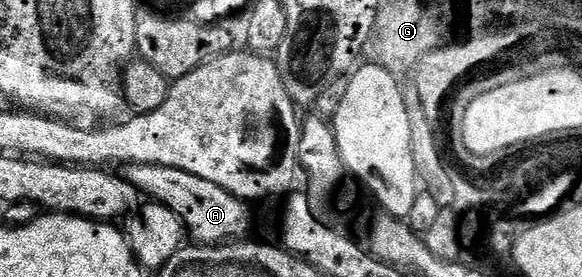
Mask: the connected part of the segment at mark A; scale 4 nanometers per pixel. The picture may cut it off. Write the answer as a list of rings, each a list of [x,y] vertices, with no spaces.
[[[134,162],[123,167],[122,176],[134,184],[134,188],[145,199],[162,203],[170,208],[170,212],[174,212],[174,216],[181,218],[193,243],[218,246],[240,240],[252,226],[252,214],[248,211],[249,203],[245,199],[226,192],[226,188],[211,180],[194,176],[194,172],[182,172],[182,168],[166,168],[162,164]]]

